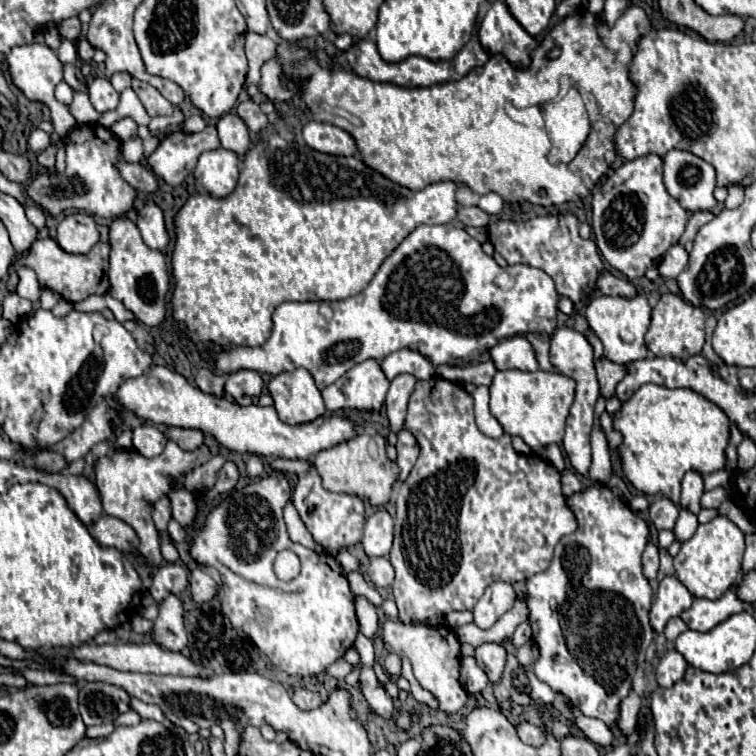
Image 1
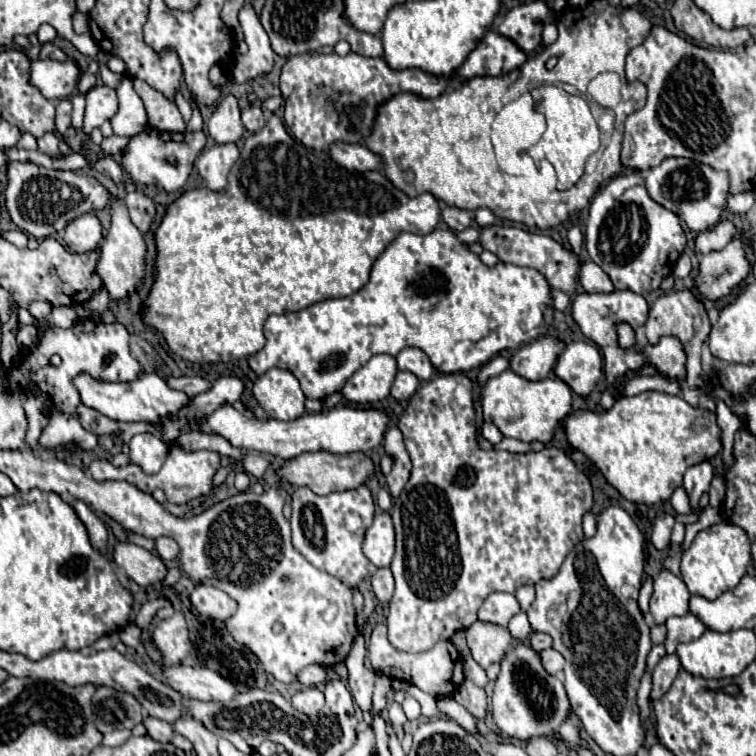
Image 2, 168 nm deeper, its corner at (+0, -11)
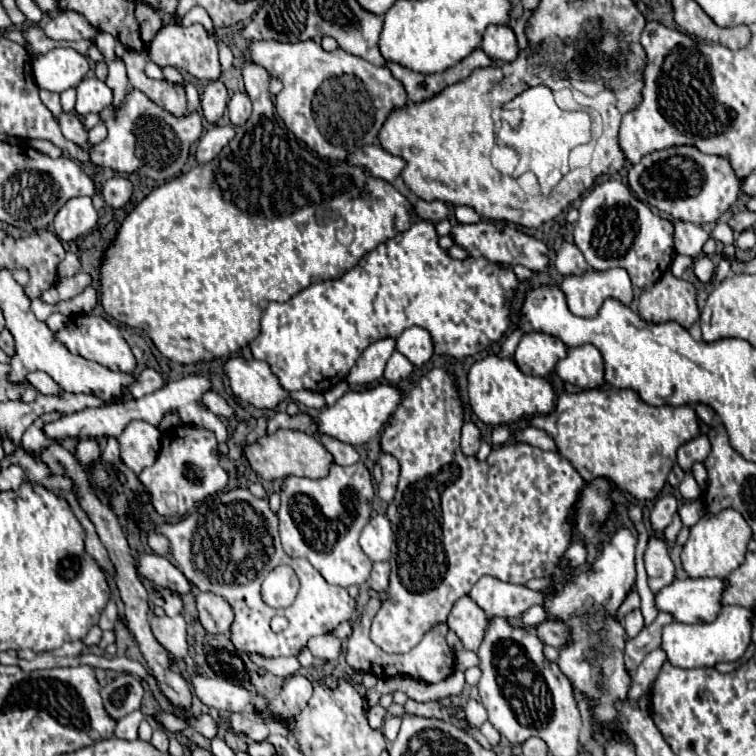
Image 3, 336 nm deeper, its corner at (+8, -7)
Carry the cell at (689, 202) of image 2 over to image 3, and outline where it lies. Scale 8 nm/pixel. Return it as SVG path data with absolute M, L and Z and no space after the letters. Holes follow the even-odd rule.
M690 145L668 147L644 155L636 165L630 167L626 179L642 203L656 207L662 215L690 221L694 225L718 221L738 199L744 183L742 177L734 175L734 169L726 157L706 155Z

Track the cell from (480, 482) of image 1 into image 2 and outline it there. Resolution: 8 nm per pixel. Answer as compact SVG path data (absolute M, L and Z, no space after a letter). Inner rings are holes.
M434 375L412 395L398 419L404 445L412 459L412 475L392 505L396 529L394 569L396 591L390 601L388 639L408 653L420 653L440 639L470 627L486 595L494 591L514 593L522 585L534 585L558 573L566 553L584 539L582 515L592 509L592 485L574 461L556 447L540 453L484 451L478 445L472 409L472 381L466 375Z

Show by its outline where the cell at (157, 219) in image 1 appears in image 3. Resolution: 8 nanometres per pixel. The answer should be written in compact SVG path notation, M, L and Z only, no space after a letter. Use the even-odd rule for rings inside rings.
M114 175L102 183L100 193L102 193L102 199L106 201L106 205L110 205L114 209L124 207L124 203L132 195L132 183L120 175Z

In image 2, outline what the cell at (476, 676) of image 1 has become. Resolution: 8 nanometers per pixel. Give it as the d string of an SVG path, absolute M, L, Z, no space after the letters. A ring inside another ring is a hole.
M464 679L462 685L456 689L454 699L466 707L474 717L484 719L486 715L486 691L482 687L478 687L474 681Z

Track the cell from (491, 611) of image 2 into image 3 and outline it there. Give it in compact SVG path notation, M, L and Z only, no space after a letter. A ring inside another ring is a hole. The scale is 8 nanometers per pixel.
M490 575L478 579L470 591L470 597L486 611L486 615L504 619L516 619L532 605L542 603L542 591L532 591L526 585L506 583Z

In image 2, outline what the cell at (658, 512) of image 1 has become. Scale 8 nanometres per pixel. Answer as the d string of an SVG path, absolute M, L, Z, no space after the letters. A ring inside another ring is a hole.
M664 511L660 513L656 519L654 519L654 525L652 525L652 545L656 549L666 549L670 545L670 533L672 533L672 525L674 525L674 517L672 513Z

